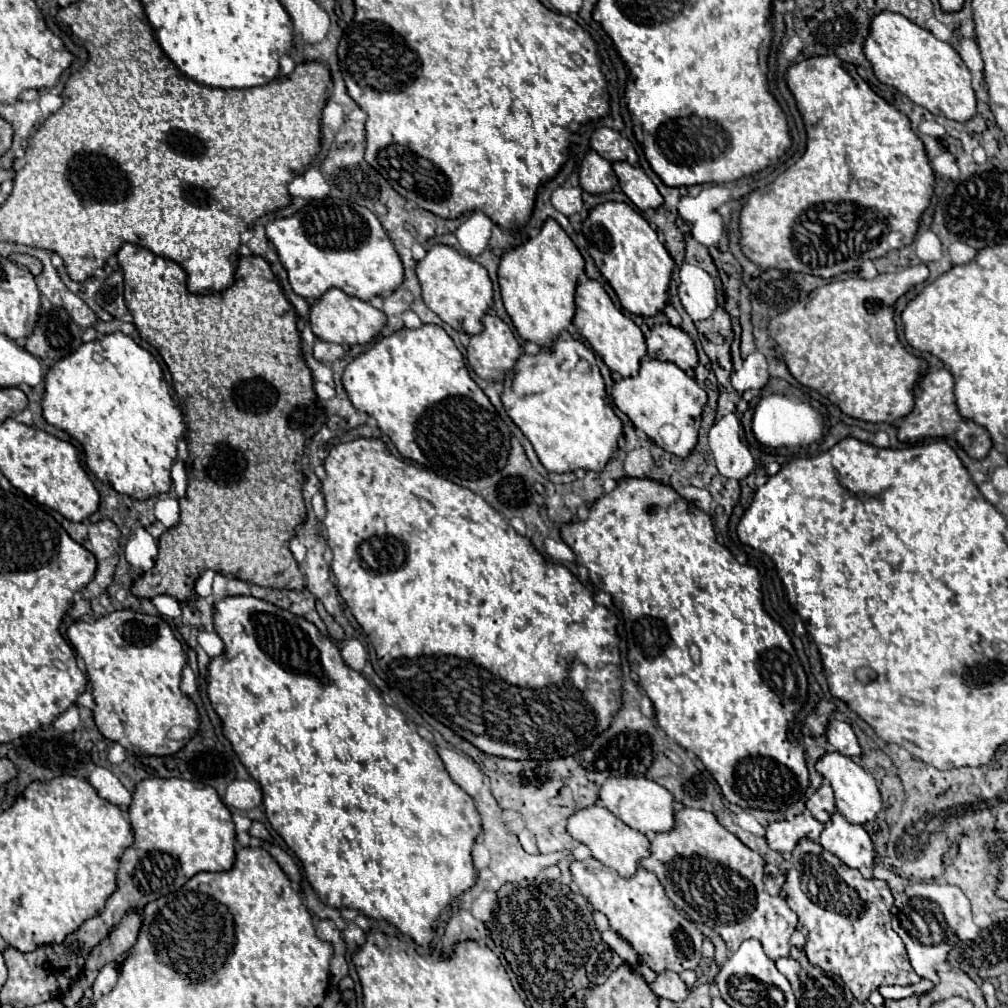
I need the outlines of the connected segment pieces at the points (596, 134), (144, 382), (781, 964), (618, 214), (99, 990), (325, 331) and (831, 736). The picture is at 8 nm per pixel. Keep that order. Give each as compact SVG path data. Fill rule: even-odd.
M602 126L602 128L594 130L590 136L590 146L608 162L624 160L630 164L638 164L638 156L636 156L634 146L620 132L616 132L612 128Z
M122 332L104 334L78 346L72 354L56 360L50 366L44 382L44 420L64 430L82 446L84 460L100 482L138 500L170 490L170 464L178 456L178 440L186 438L186 424L180 408L170 396L160 364L148 350L140 348L130 336ZM96 354L102 356L102 362L96 360Z
M784 956L784 958L778 958L776 960L776 968L792 982L798 978L798 972L800 972L800 964L792 958L792 956Z
M610 200L610 202L598 204L588 212L588 220L582 222L582 234L586 236L586 242L588 242L588 254L592 256L600 274L606 278L606 282L616 292L620 306L624 310L632 314L640 314L640 316L654 316L664 308L664 304L668 302L668 282L670 282L670 274L674 268L674 260L670 258L668 250L658 240L656 230L652 230L650 224L638 212L634 212L624 202Z
M110 962L110 964L106 964L100 970L100 974L98 974L98 978L96 978L94 986L92 986L92 990L94 990L94 998L92 1000L96 1002L104 994L108 994L116 986L116 980L118 980L118 964L116 962Z
M330 288L322 298L310 302L310 326L312 332L326 342L336 342L336 344L366 344L370 342L384 326L386 316L370 306L364 300L358 300L354 296L344 294L338 288Z
M832 718L826 728L826 740L836 748L836 752L840 752L844 756L850 756L850 758L862 756L862 748L858 746L856 734L850 728L850 724L846 724L846 722L838 722Z

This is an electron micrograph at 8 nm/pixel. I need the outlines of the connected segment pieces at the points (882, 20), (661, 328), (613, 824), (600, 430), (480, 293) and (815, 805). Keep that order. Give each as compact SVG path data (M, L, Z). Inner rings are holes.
M890 10L878 12L870 22L868 36L866 36L862 48L864 48L866 60L872 64L874 76L882 84L894 86L904 96L908 96L914 104L930 110L934 116L946 116L950 120L966 122L976 114L976 94L974 94L974 88L972 88L972 74L966 68L966 64L962 62L962 58L958 56L958 52L948 42L942 42L942 40L934 38L926 28L916 26L914 22L910 22L902 14L896 14L896 12L890 12Z
M656 324L648 328L646 332L646 346L648 346L648 356L656 360L670 360L682 370L692 370L698 364L698 354L694 348L694 342L682 328L674 328L672 324Z
M598 804L576 810L568 818L566 830L574 840L586 844L596 860L600 860L608 868L614 868L624 878L630 878L630 874L634 874L634 870L638 868L638 860L650 852L650 842L642 832L630 828L620 818L616 818L610 810L606 810L604 806L598 806Z
M556 340L552 344L552 350L540 350L538 354L522 354L512 374L512 386L508 392L508 372L504 376L504 390L502 390L502 404L506 414L512 418L512 422L522 430L522 434L530 440L534 446L534 452L538 454L540 462L548 472L574 472L576 468L584 470L602 470L610 456L614 454L616 442L622 436L622 422L614 414L614 410L606 404L606 390L604 380L600 376L600 370L596 366L594 352L586 348L580 340Z
M436 244L416 264L416 276L426 306L436 312L446 324L466 334L478 334L482 330L480 318L492 304L492 282L484 266L474 262L470 256L460 254L452 246Z
M822 780L822 786L808 798L806 808L822 824L826 824L830 820L830 812L836 806L834 806L834 792L832 792L832 788L830 788L830 784L826 780Z

